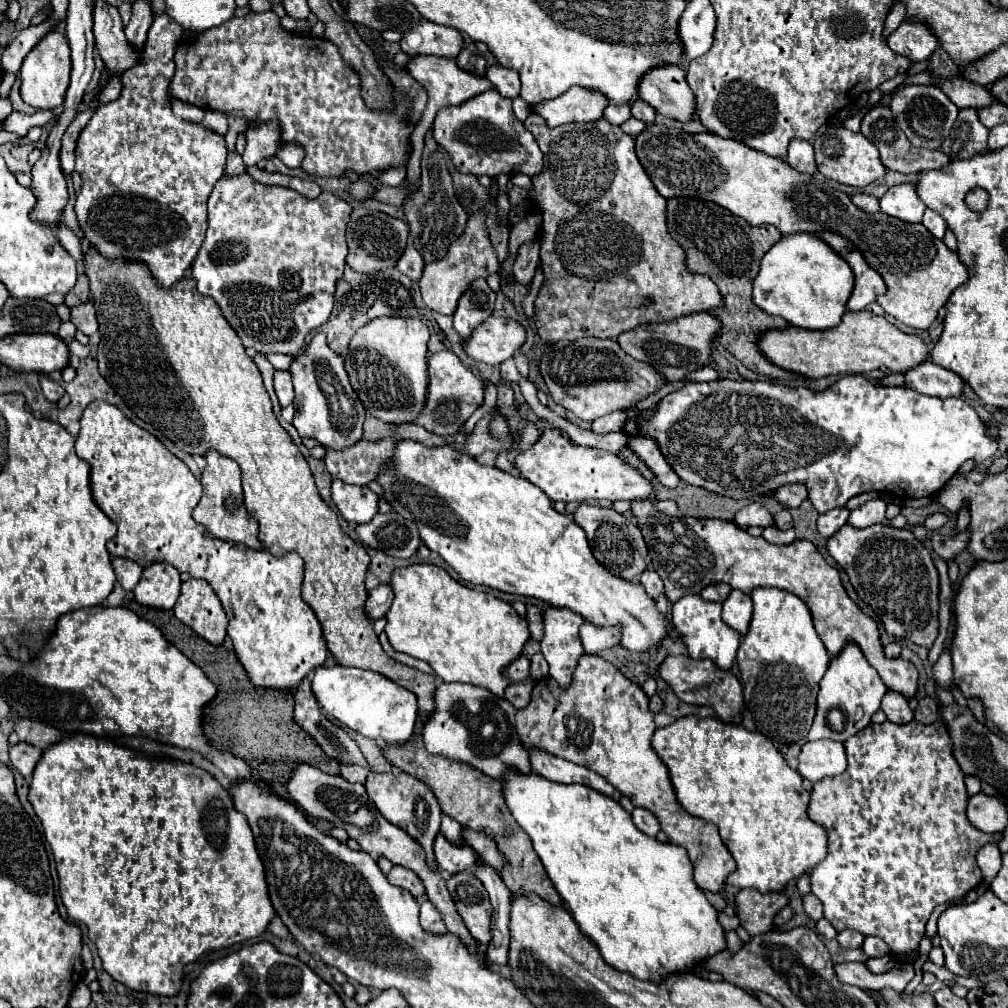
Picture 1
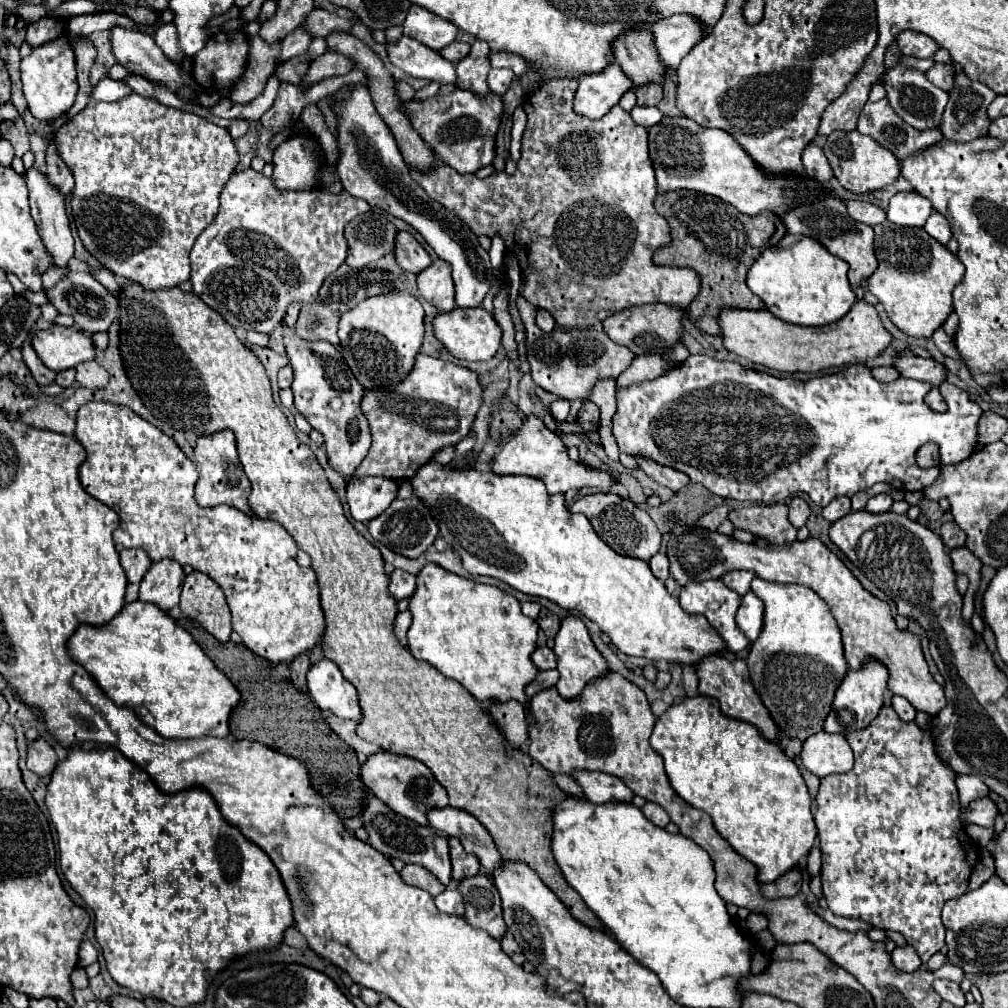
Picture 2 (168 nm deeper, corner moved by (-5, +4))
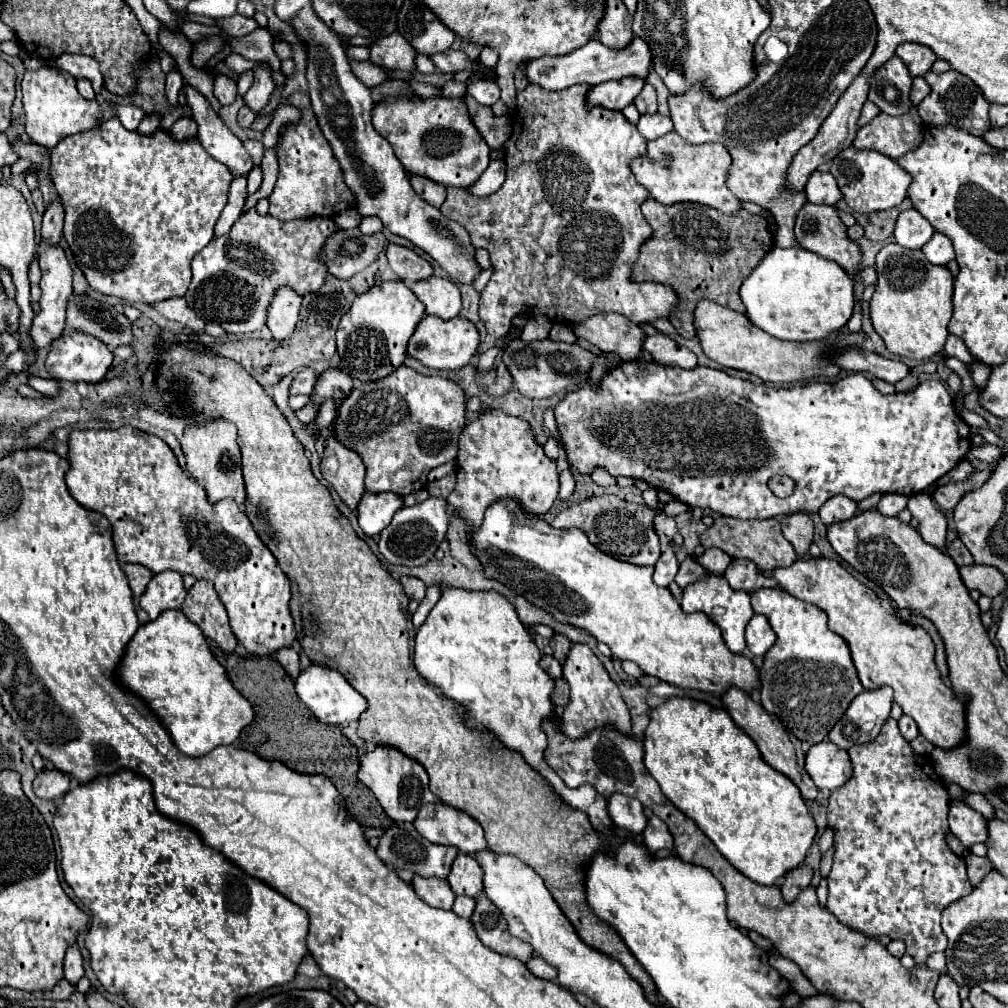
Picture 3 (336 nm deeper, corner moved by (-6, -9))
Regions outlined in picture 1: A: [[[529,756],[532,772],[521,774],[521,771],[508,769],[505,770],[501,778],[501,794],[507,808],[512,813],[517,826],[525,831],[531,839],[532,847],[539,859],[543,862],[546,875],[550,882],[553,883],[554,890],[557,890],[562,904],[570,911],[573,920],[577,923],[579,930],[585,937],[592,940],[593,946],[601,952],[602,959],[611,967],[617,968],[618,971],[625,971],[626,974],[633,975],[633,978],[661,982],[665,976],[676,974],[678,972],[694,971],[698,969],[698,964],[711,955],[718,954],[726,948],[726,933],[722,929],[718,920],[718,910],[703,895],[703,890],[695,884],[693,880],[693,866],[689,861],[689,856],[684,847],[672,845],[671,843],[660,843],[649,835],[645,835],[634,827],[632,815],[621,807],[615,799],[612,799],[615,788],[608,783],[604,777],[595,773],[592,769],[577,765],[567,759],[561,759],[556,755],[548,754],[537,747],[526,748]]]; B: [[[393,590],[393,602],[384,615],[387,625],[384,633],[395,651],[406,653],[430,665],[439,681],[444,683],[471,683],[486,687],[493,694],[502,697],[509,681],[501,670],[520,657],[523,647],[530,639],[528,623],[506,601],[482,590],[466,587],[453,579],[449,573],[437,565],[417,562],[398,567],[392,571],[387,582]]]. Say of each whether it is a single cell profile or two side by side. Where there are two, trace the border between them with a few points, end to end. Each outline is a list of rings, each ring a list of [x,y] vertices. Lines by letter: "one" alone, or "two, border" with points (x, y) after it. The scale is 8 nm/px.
A: two, border (532, 772), (557, 782), (578, 782), (611, 797)
B: one

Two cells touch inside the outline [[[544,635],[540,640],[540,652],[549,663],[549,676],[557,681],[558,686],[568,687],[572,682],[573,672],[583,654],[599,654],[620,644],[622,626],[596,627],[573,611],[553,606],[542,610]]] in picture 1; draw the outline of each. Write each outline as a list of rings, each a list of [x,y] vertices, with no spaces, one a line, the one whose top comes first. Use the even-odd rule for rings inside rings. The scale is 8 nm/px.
[[[553,606],[542,610],[544,635],[540,640],[540,652],[549,663],[549,676],[557,681],[558,686],[568,687],[572,682],[573,672],[583,654],[586,654],[580,640],[580,627],[585,622],[581,615],[573,611]]]
[[[585,620],[580,627],[580,640],[586,654],[599,654],[620,644],[622,626],[596,627]]]

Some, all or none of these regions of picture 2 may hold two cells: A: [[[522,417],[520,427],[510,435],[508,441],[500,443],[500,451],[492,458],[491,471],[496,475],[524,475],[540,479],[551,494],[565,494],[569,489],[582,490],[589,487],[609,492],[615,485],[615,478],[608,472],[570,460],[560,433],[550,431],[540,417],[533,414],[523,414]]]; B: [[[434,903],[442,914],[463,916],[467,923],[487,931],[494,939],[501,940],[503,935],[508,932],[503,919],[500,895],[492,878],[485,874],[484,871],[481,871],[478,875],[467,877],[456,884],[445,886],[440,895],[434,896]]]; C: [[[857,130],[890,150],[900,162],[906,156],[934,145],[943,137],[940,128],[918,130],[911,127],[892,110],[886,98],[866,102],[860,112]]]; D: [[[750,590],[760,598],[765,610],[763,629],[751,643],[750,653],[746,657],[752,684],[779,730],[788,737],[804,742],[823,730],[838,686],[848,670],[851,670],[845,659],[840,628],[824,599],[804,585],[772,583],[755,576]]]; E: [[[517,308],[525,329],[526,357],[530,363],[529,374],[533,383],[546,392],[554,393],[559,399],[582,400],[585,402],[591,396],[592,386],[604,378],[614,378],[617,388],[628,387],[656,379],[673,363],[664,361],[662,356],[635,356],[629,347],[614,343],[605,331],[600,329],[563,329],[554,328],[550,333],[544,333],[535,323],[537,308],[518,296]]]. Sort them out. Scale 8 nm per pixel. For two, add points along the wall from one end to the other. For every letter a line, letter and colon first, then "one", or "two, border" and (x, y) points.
A: one
B: two, border (456, 884), (456, 888), (462, 897), (463, 915)
C: one
D: one
E: two, border (634, 355), (629, 365), (615, 380)

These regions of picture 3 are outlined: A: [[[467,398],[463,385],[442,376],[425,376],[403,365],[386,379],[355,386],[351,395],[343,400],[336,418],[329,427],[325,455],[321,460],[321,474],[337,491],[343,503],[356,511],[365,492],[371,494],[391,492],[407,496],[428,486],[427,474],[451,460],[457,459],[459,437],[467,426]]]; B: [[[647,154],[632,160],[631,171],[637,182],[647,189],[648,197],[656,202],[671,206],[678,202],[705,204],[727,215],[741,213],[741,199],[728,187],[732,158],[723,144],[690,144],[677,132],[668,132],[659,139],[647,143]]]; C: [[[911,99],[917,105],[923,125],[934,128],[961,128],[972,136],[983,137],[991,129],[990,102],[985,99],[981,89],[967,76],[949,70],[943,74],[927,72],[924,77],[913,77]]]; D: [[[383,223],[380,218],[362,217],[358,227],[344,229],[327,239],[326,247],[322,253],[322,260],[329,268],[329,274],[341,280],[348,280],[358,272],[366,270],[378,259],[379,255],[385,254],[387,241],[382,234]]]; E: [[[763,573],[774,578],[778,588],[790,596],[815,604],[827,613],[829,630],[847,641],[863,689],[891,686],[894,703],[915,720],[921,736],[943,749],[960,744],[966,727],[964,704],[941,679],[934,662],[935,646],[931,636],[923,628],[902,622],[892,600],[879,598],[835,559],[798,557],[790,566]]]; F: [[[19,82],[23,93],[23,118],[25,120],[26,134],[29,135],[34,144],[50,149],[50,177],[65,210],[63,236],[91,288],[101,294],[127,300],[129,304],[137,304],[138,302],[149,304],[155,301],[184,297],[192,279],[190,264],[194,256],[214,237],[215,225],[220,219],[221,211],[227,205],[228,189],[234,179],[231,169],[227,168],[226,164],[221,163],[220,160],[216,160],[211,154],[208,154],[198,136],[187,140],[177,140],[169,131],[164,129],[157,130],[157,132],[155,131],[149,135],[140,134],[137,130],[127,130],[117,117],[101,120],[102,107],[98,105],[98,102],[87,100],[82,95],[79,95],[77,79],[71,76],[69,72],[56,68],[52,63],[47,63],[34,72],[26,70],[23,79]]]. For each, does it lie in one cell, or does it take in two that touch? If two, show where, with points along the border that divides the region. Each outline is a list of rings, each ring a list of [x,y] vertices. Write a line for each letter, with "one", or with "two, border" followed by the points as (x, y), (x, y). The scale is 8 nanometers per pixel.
A: two, border (332, 426), (337, 437), (351, 447), (362, 460), (365, 468), (363, 484), (366, 491)
B: one
C: two, border (924, 76), (931, 89), (917, 105)
D: two, border (358, 226), (361, 232), (381, 231)
E: one
F: two, border (101, 120), (92, 127), (66, 135), (49, 148)

